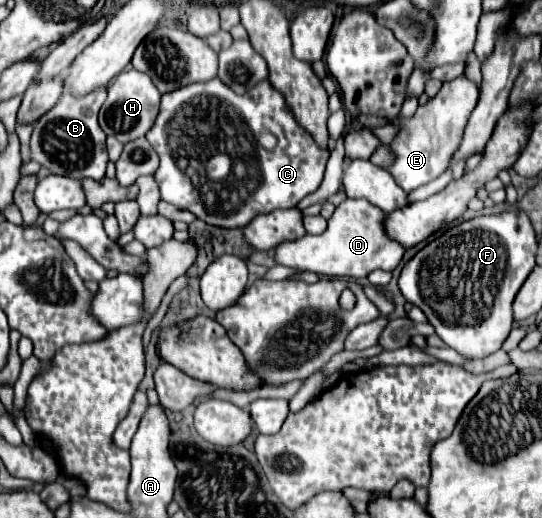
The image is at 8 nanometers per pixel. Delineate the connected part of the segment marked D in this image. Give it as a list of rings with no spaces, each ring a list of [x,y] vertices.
[[[346,199],[336,207],[334,215],[328,219],[328,229],[322,235],[304,235],[296,241],[280,243],[274,249],[274,261],[290,269],[312,271],[320,277],[360,279],[376,269],[394,271],[402,261],[404,247],[384,235],[384,217],[386,215],[366,199]]]

